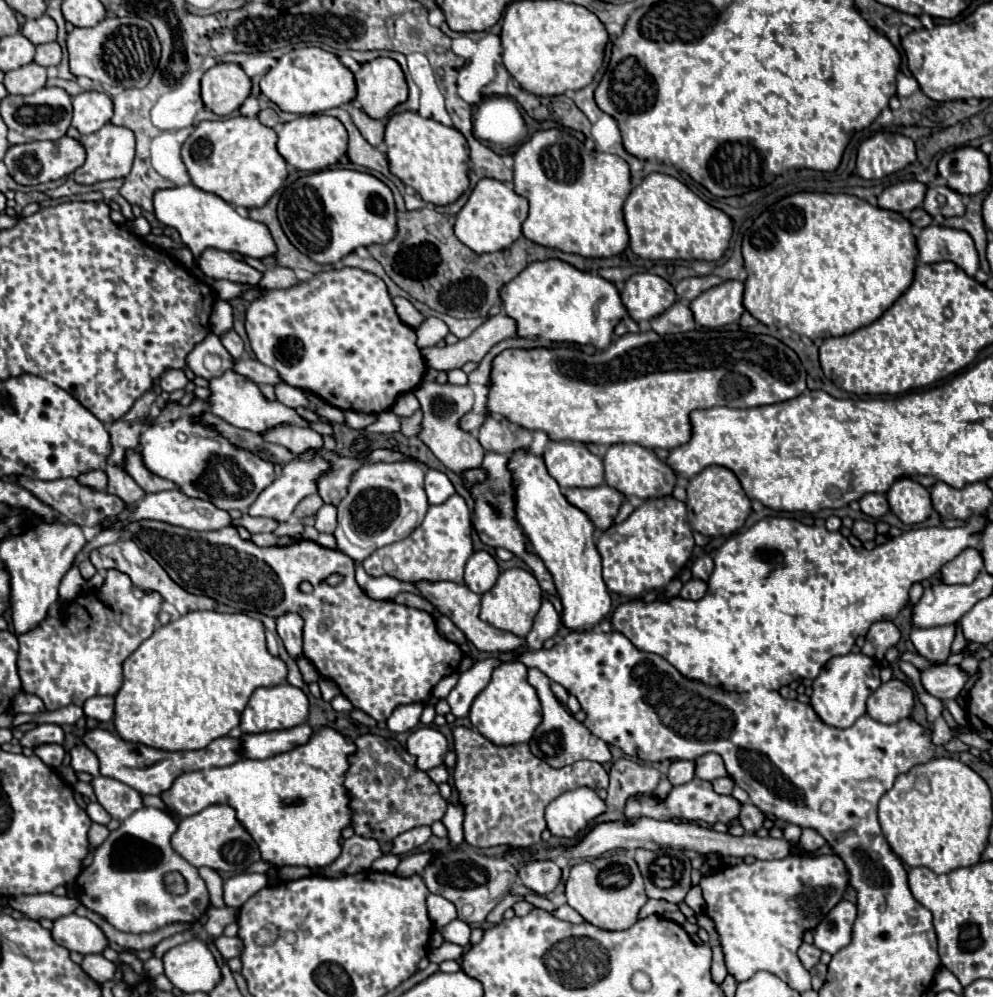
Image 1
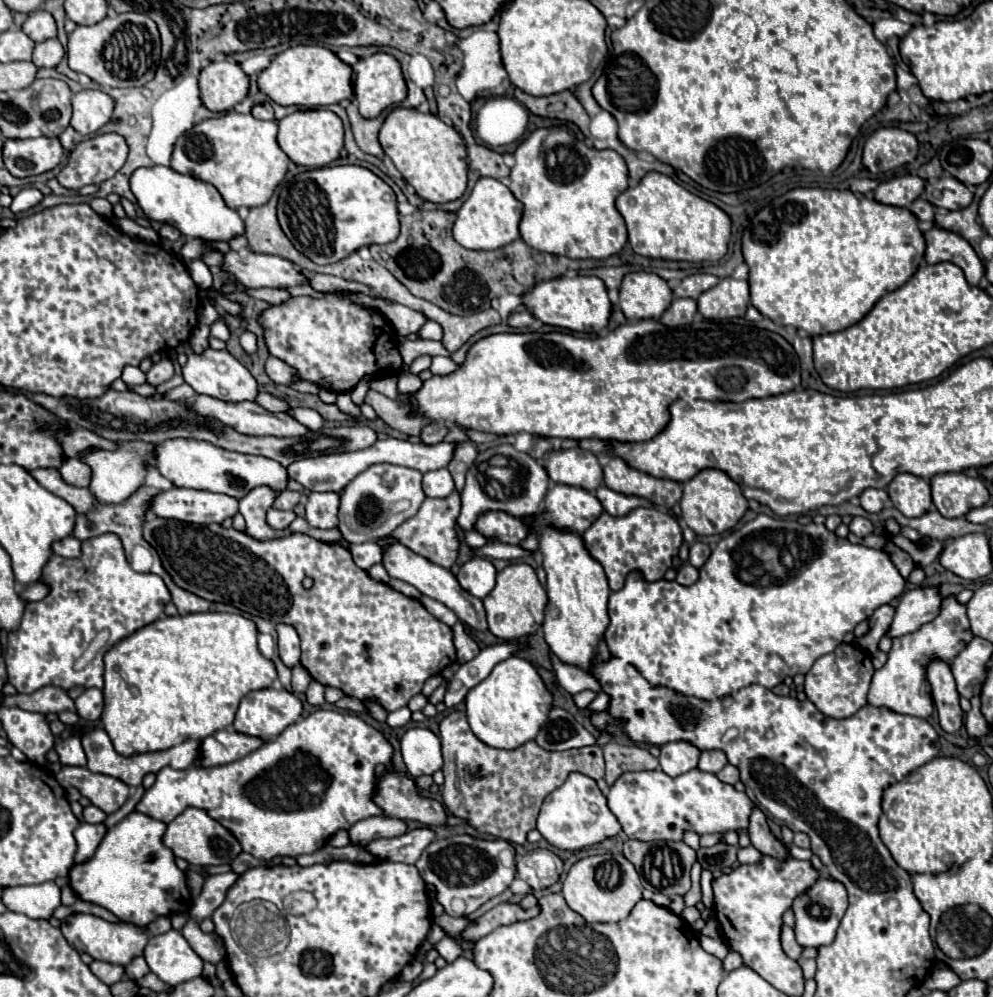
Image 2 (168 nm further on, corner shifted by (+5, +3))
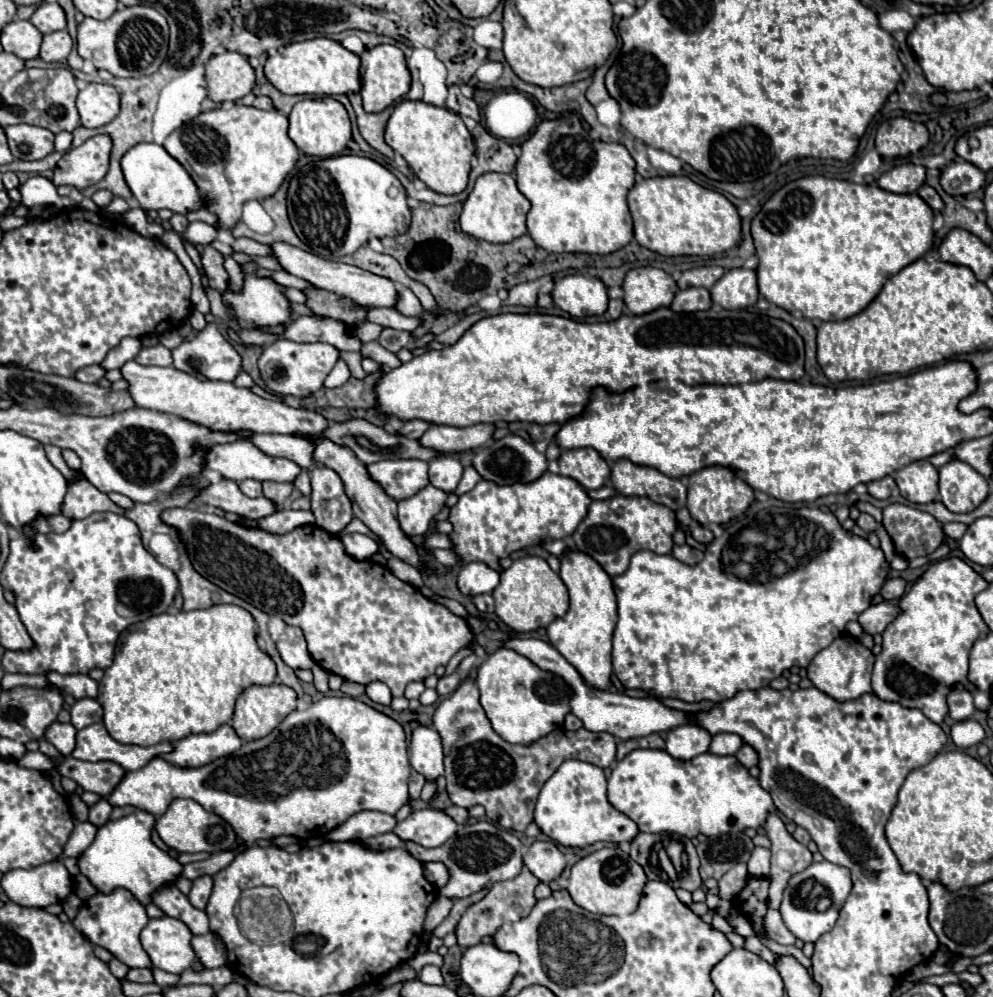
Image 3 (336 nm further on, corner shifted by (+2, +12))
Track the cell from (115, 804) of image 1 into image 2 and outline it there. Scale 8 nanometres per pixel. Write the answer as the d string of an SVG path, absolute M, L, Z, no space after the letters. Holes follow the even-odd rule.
M63 767L57 773L61 787L77 787L95 807L105 813L115 813L123 807L129 797L129 787L109 775L91 773L87 767Z

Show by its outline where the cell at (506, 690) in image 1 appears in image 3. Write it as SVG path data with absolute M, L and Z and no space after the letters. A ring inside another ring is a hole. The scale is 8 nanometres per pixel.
M500 648L486 658L478 668L476 684L480 688L480 704L492 722L492 728L510 744L526 746L548 736L564 724L564 718L570 712L566 684L508 648Z

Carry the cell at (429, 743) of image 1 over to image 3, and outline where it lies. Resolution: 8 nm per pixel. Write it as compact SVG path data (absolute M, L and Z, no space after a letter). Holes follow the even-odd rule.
M418 726L410 740L410 764L426 780L438 780L444 774L442 744L434 728Z

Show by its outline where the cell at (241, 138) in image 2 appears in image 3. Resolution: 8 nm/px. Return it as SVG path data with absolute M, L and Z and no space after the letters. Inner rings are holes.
M234 104L232 108L216 108L210 112L202 112L196 120L176 128L166 140L164 148L170 156L174 156L194 180L200 182L200 196L206 200L206 208L216 214L218 230L232 230L242 216L242 206L248 200L266 200L272 196L288 172L298 162L298 148L288 138L288 118L278 110L258 110L252 106Z

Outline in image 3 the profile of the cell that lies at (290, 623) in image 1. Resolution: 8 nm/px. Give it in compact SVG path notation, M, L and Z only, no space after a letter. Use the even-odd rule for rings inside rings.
M286 626L286 638L280 640L278 644L278 652L280 658L292 668L292 670L302 670L302 668L312 668L316 662L312 660L308 648L306 648L306 640L304 634L300 632L300 628L294 626Z

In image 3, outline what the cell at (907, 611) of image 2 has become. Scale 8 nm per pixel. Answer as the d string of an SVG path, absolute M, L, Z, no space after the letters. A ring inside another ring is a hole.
M880 602L880 604L872 604L870 608L866 608L858 622L862 626L862 630L870 636L874 634L880 634L894 618L898 616L898 608L896 604L886 604L886 602Z

